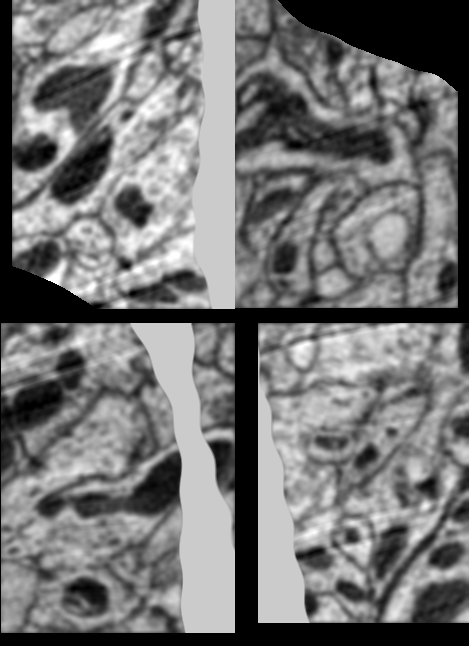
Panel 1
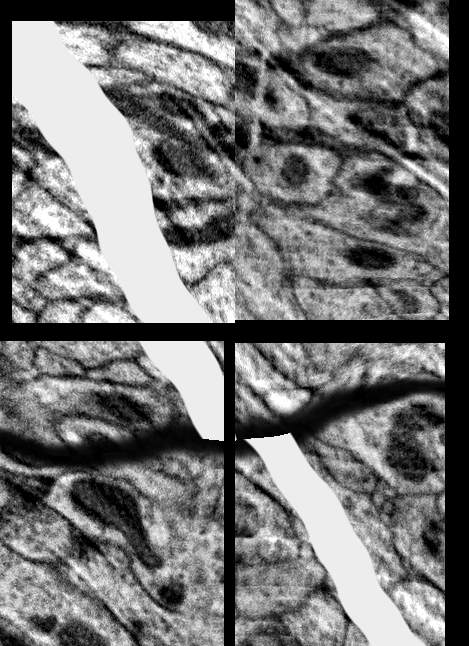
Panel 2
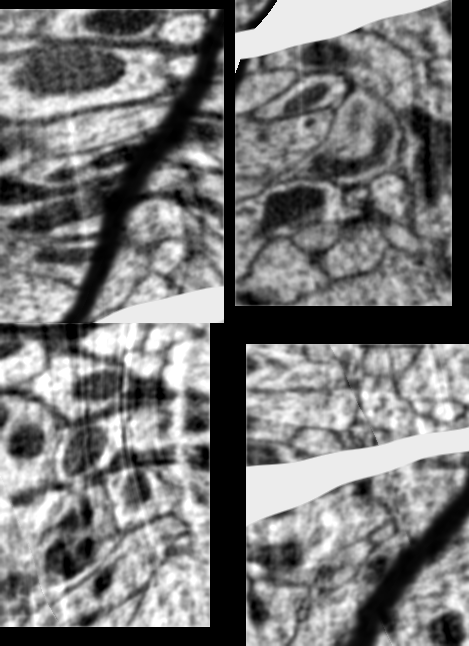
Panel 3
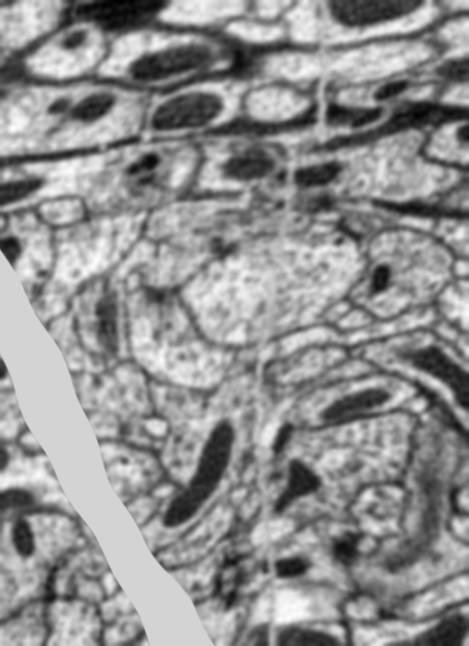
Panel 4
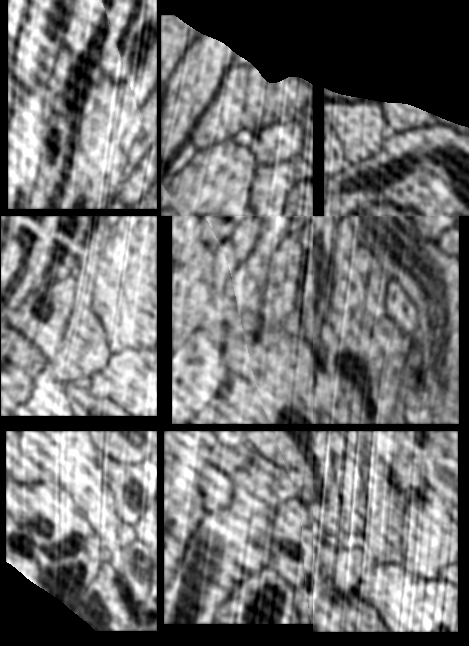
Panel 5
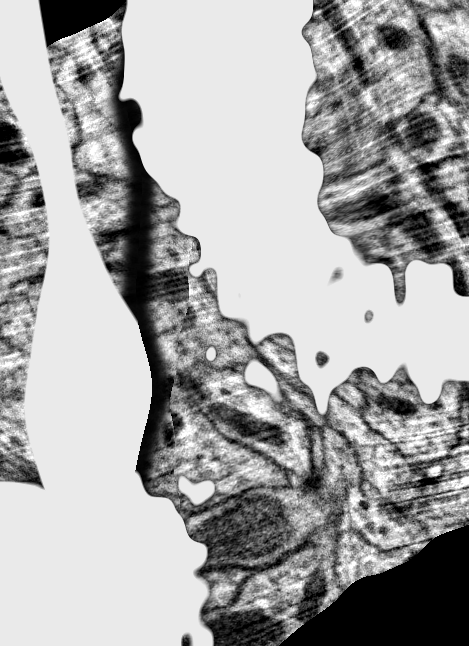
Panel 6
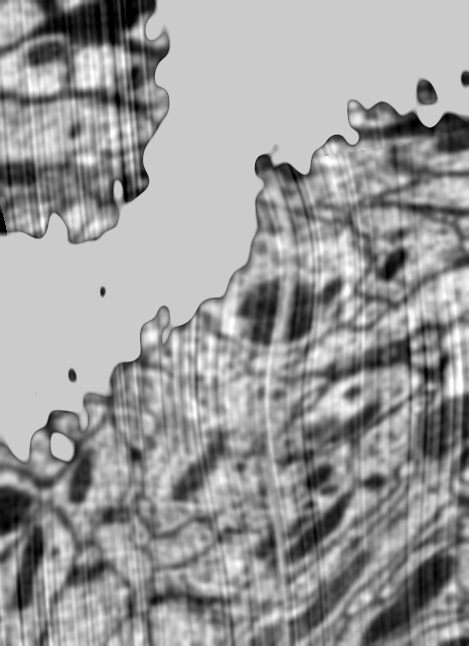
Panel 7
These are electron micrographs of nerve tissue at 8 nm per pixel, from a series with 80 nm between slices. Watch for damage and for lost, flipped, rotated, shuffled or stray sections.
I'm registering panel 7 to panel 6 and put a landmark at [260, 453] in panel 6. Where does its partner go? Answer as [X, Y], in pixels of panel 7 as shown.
[390, 411]

